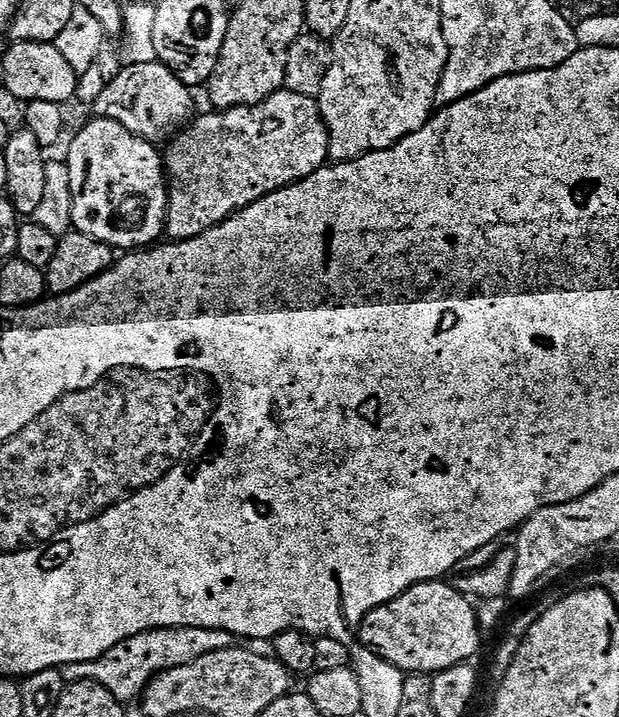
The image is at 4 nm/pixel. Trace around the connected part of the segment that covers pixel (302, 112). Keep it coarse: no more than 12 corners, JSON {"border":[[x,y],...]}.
{"border":[[281,90],[167,141],[164,232],[201,236],[329,159]]}

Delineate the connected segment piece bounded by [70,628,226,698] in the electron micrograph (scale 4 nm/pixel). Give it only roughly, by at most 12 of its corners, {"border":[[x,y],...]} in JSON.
{"border":[[155,628],[71,665],[117,696],[222,650],[225,633]]}

